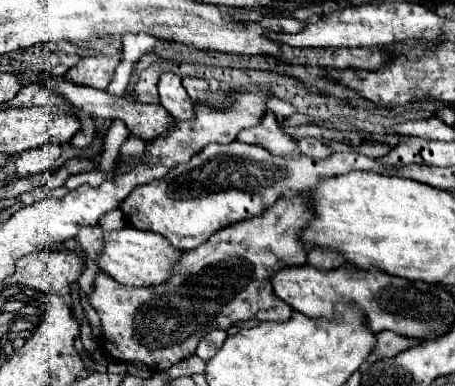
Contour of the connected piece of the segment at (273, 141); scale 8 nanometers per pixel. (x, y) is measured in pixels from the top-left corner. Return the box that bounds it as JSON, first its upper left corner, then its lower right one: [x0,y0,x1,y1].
[240,111,302,157]

